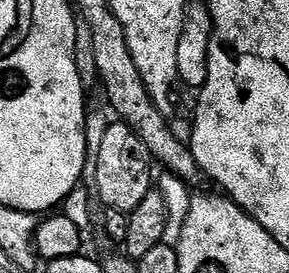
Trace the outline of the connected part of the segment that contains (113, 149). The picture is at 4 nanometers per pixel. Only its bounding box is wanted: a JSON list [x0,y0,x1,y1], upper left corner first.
[96,120,155,213]

